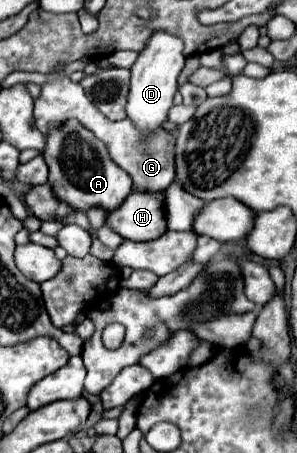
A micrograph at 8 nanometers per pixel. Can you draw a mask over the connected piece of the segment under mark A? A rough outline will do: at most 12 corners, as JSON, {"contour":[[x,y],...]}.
{"contour":[[77,119],[49,127],[57,195],[111,211],[133,191],[105,143]]}

